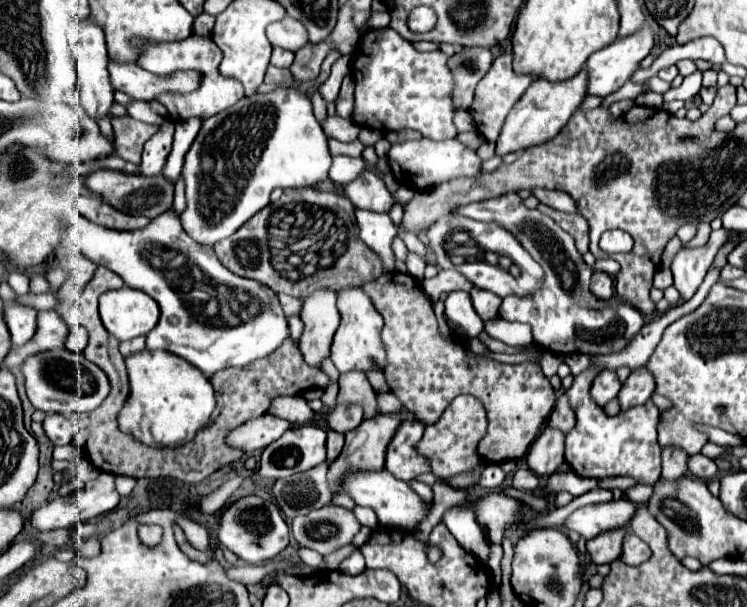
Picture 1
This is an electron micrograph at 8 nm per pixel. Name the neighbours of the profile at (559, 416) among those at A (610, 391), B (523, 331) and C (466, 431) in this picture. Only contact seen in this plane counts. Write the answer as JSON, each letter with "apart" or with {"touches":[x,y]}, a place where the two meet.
{"A":"apart","B":"apart","C":"apart"}

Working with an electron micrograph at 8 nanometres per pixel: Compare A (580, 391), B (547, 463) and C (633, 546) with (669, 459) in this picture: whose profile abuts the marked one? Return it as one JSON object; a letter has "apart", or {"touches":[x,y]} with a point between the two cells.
{"A":{"touches":[661,462]},"B":"apart","C":"apart"}

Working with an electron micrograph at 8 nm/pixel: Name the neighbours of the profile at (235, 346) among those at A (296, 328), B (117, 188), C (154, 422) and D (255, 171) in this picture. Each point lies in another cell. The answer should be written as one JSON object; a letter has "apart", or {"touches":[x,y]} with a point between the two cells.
{"A":{"touches":[287,325]},"B":{"touches":[160,214]},"C":{"touches":[180,358]},"D":{"touches":[191,236]}}

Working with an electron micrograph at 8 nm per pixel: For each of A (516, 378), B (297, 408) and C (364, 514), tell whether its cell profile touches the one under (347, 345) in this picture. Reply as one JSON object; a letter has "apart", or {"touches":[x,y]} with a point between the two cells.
{"A":{"touches":[381,328]},"B":"apart","C":"apart"}

